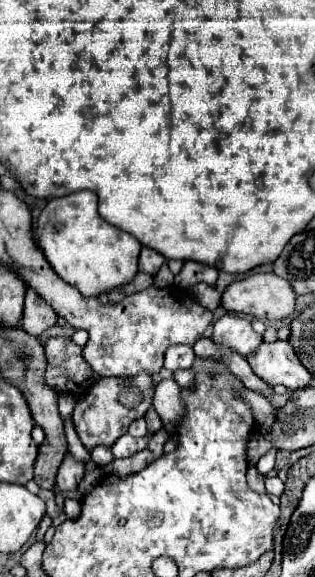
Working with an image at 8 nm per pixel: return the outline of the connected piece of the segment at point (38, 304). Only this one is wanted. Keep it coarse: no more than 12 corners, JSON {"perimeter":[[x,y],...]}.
{"perimeter":[[27,289],[23,331],[39,337],[57,323],[57,313]]}

